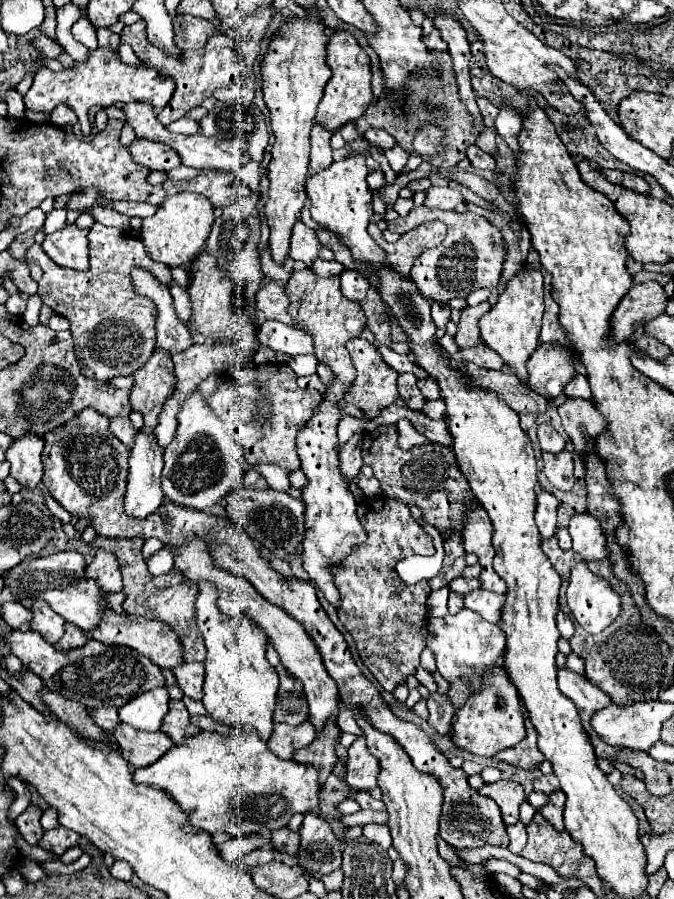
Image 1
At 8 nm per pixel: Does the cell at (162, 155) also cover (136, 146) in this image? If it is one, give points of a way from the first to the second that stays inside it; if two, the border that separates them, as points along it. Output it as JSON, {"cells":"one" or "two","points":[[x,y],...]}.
{"cells":"one","points":[[149,147]]}

